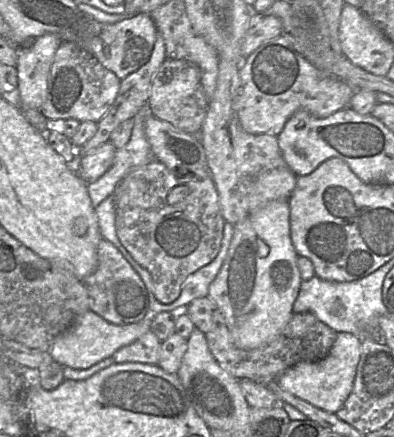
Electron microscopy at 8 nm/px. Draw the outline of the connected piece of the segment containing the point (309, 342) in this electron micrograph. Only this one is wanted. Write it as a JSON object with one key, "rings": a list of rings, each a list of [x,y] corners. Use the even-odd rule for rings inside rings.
{"rings":[[[210,298],[195,299],[184,311],[195,328],[204,333],[208,348],[222,369],[238,380],[250,380],[264,385],[275,382],[281,373],[300,362],[313,362],[325,358],[337,336],[333,329],[313,314],[298,313],[292,315],[284,330],[272,342],[256,349],[244,350],[235,346],[222,312]]]}

